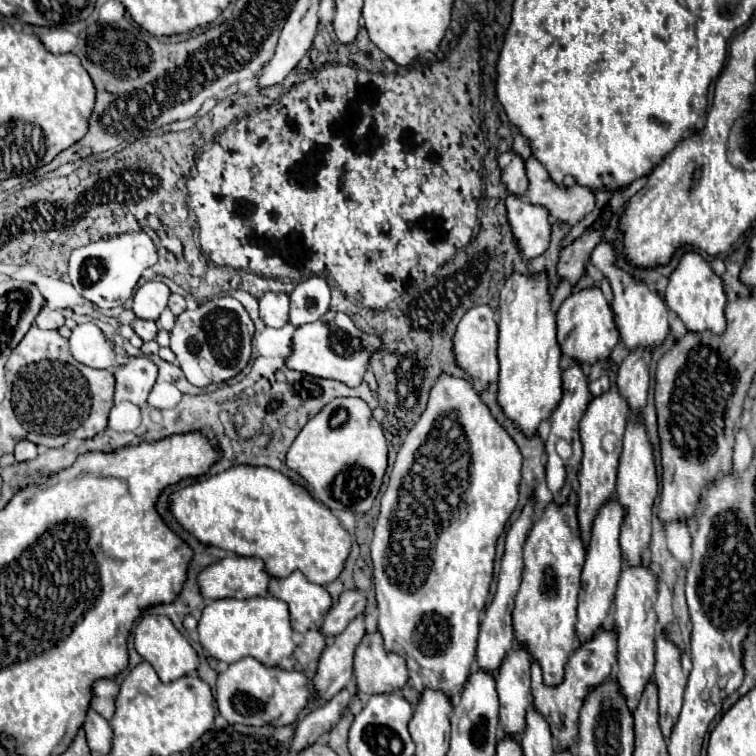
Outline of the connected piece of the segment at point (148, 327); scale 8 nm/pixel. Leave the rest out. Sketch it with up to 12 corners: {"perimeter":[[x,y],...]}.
{"perimeter":[[134,318],[132,328],[142,340],[154,340],[152,320]]}

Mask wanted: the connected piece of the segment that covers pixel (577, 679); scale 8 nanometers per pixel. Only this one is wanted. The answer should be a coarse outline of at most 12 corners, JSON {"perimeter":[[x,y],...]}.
{"perimeter":[[600,628],[568,656],[560,684],[532,660],[532,696],[562,748],[578,740],[590,688],[612,674],[616,632]]}

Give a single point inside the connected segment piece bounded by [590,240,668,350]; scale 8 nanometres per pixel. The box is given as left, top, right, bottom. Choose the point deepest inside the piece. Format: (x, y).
(641, 316)

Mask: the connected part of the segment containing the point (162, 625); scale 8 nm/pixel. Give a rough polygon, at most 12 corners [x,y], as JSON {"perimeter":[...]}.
{"perimeter":[[144,616],[138,654],[164,684],[200,666],[168,616]]}

